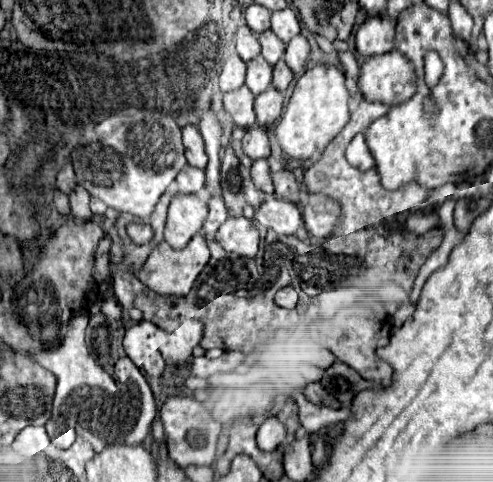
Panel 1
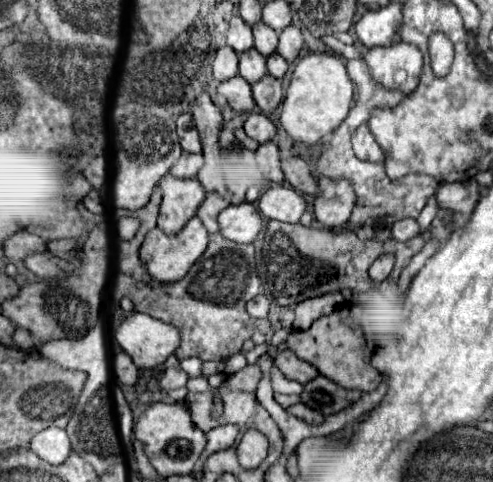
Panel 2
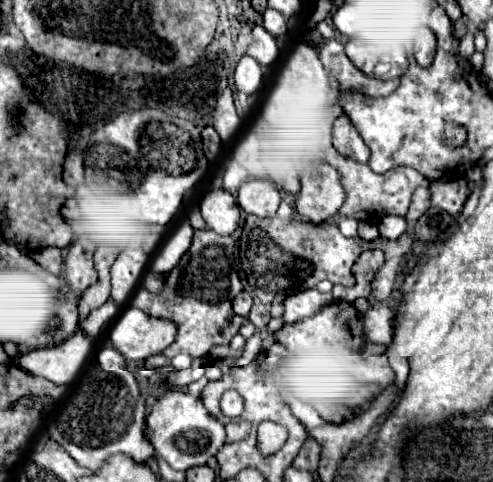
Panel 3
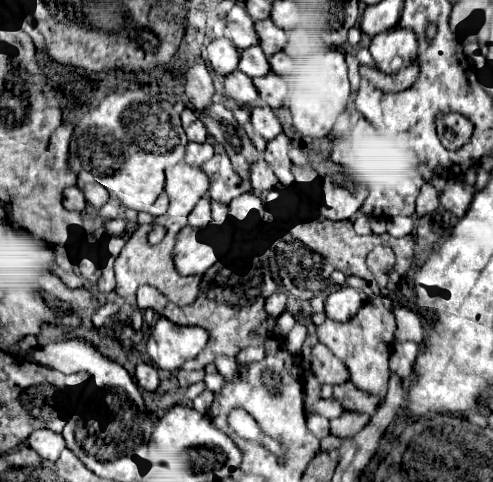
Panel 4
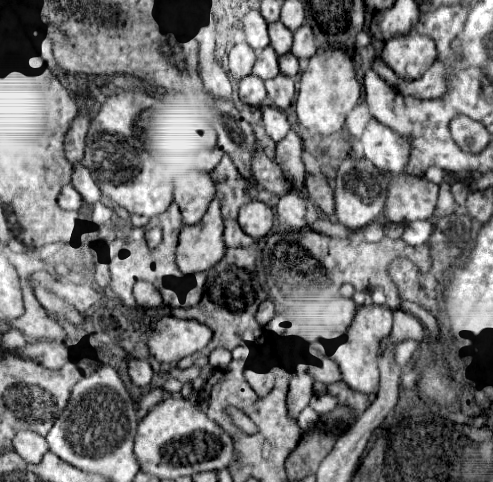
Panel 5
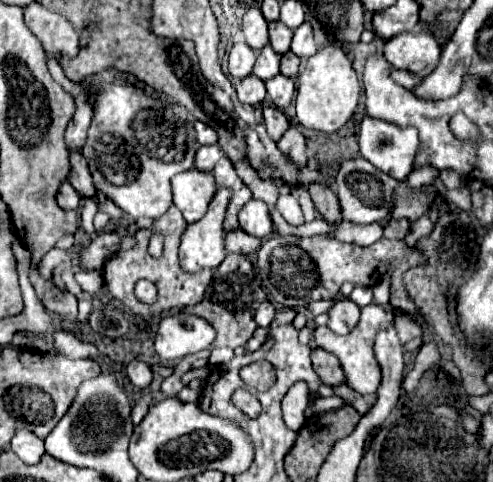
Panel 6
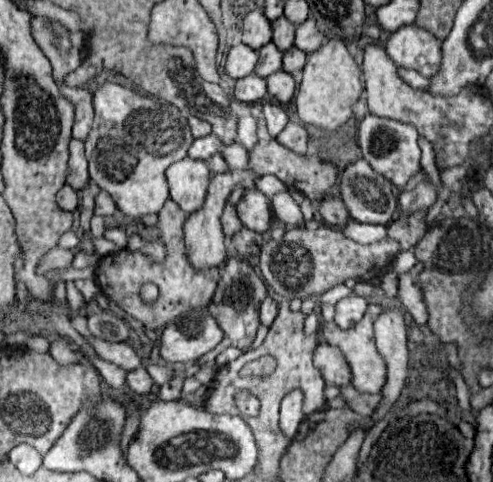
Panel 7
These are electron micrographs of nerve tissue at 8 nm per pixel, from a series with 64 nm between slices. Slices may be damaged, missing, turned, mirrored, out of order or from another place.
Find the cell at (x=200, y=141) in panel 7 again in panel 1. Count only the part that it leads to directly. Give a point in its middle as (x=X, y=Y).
(x=191, y=180)

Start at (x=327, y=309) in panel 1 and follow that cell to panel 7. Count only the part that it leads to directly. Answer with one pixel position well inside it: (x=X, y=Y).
(x=350, y=310)

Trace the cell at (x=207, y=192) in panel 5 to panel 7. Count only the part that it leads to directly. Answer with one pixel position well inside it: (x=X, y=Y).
(x=188, y=179)

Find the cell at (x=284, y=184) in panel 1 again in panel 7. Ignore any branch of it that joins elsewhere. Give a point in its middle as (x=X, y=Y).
(x=333, y=211)

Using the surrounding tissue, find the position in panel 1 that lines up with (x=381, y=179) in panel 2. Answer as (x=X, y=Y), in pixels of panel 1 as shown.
(x=376, y=187)

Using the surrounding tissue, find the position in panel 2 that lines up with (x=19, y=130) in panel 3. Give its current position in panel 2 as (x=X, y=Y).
(x=40, y=124)

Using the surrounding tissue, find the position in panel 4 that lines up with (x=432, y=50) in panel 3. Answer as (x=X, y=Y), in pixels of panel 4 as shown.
(x=436, y=39)

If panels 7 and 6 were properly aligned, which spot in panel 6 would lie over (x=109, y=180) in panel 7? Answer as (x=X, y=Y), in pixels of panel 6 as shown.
(x=110, y=182)

